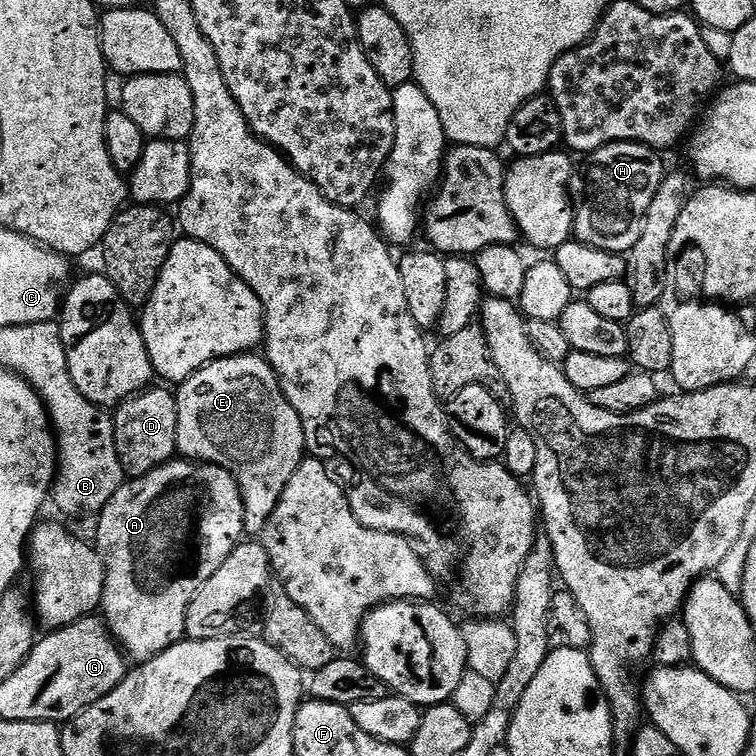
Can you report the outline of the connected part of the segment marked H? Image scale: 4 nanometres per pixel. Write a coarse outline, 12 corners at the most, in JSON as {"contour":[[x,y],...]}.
{"contour":[[644,144],[587,157],[575,239],[631,252],[666,167]]}

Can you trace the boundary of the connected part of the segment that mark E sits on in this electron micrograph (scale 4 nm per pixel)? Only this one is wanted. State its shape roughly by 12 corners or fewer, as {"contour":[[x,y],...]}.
{"contour":[[260,354],[175,389],[181,457],[236,479],[263,533],[306,458]]}

